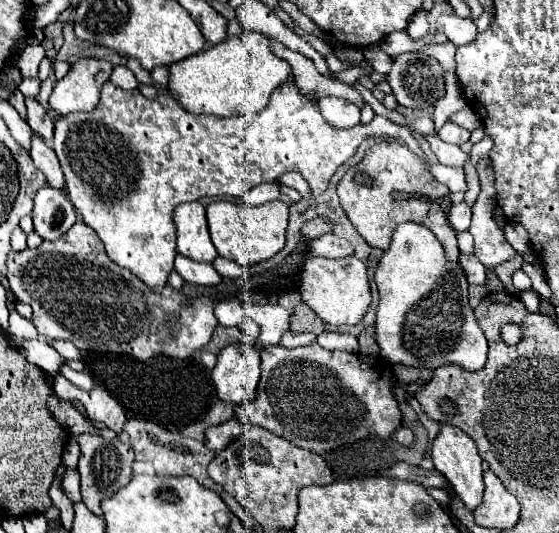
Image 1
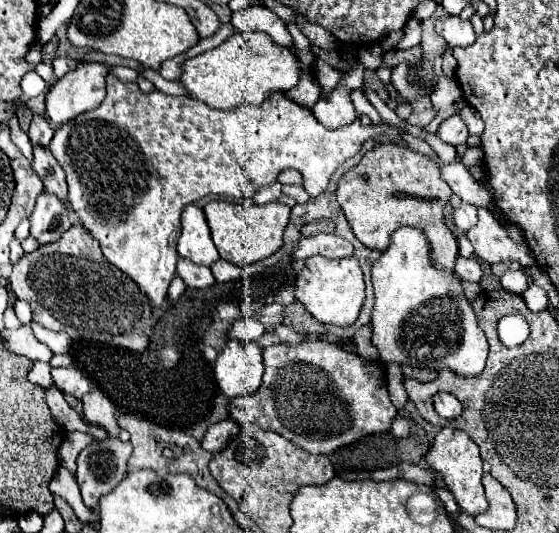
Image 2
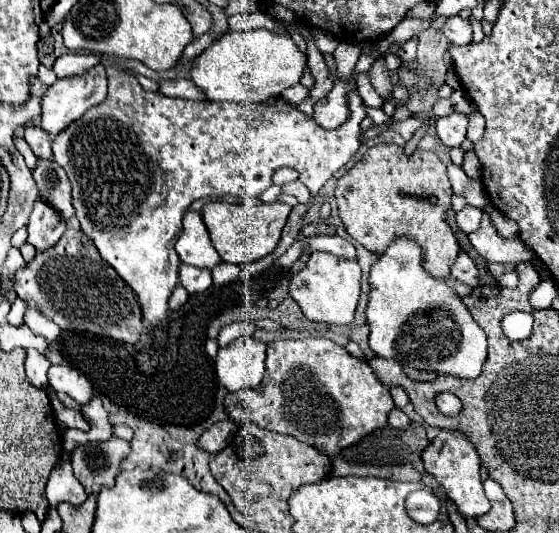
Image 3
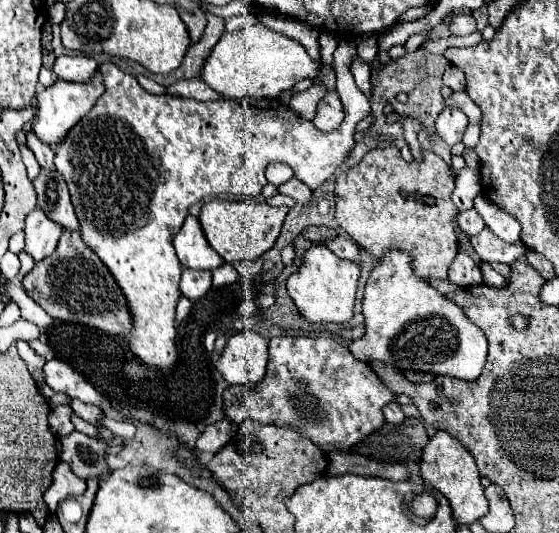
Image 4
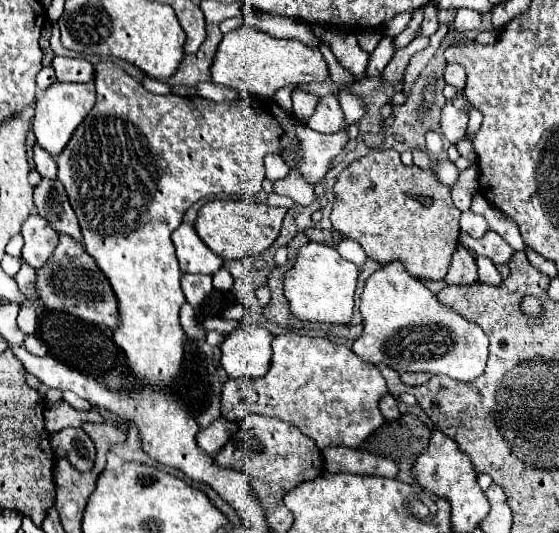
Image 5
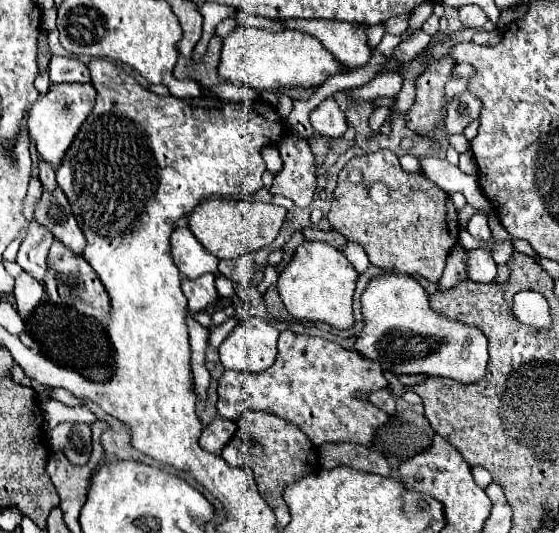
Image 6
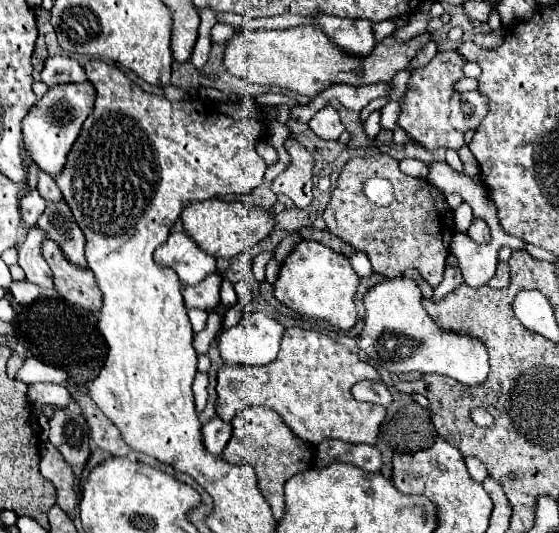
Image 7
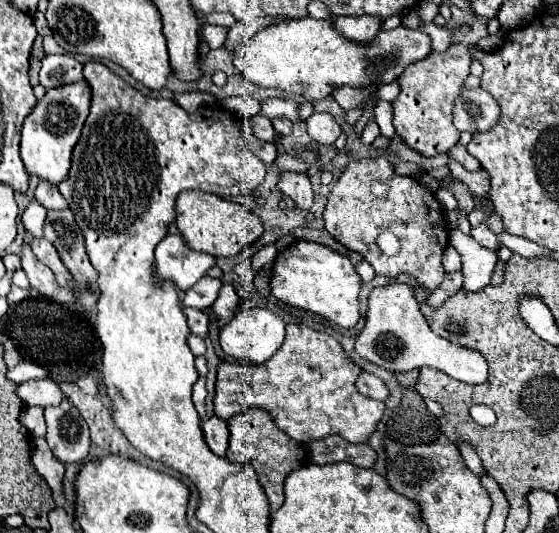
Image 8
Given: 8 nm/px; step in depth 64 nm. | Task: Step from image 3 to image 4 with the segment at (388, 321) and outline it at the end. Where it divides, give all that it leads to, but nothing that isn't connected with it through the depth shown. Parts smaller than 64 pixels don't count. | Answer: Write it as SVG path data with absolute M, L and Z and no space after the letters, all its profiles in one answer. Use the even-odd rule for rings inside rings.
M392 248L372 268L364 290L362 312L366 334L348 346L358 360L382 360L400 370L432 372L462 380L476 380L480 376L488 354L484 332L456 302L416 276L410 252Z

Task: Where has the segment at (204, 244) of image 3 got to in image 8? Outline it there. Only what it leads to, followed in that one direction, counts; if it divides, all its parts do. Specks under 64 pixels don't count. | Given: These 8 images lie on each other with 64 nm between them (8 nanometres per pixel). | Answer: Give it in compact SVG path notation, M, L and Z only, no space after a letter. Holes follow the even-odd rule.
M180 234L166 236L154 252L160 280L172 280L178 290L194 286L214 266L214 256L192 250Z

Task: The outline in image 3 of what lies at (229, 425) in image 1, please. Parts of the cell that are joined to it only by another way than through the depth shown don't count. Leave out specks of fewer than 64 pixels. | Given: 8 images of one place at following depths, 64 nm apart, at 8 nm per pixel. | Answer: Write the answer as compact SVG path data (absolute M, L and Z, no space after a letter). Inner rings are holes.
M222 420L212 424L198 440L198 446L210 454L218 454L226 444L232 434L236 434L238 426L234 420Z

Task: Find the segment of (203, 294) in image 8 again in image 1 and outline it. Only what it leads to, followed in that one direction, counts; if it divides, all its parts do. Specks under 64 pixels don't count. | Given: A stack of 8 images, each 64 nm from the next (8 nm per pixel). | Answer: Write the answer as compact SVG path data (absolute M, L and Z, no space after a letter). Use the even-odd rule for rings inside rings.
M176 256L176 264L174 264L176 272L192 284L202 284L202 286L216 286L222 282L220 274L214 270L212 264L208 262L196 262L196 260L188 260L184 256Z

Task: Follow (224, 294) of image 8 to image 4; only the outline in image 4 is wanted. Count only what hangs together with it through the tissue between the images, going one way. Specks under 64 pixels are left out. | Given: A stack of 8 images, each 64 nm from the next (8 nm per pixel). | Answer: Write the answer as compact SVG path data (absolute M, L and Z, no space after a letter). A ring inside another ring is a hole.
M222 264L220 268L212 270L212 278L214 278L214 286L228 286L238 280L238 272L232 264Z

